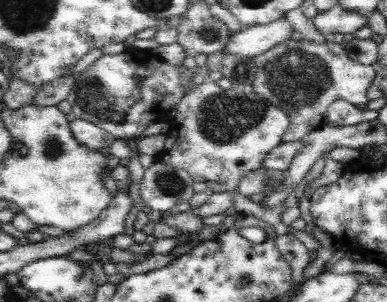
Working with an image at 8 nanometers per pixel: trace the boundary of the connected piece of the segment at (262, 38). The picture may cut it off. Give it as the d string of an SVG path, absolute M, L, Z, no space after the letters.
M280 18L264 25L246 26L240 32L231 34L223 50L226 55L253 57L266 52L276 43L295 36L292 25L285 18Z

